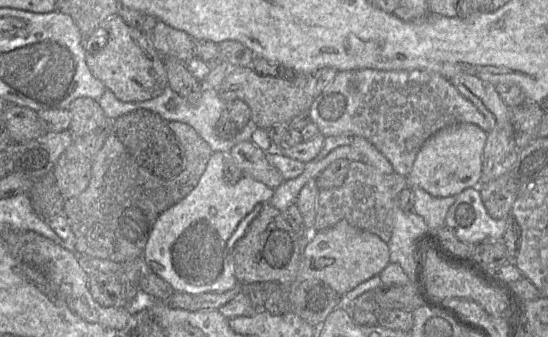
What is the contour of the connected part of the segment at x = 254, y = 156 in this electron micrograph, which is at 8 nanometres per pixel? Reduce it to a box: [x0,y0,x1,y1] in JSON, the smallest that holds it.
[228,141,285,189]

